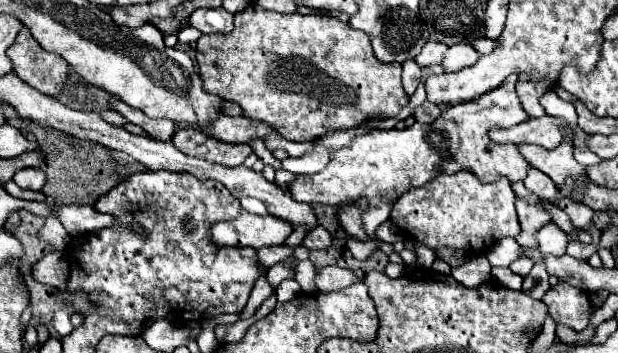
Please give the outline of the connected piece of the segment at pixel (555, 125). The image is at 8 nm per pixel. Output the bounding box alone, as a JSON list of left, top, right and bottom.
[488,116,572,148]

